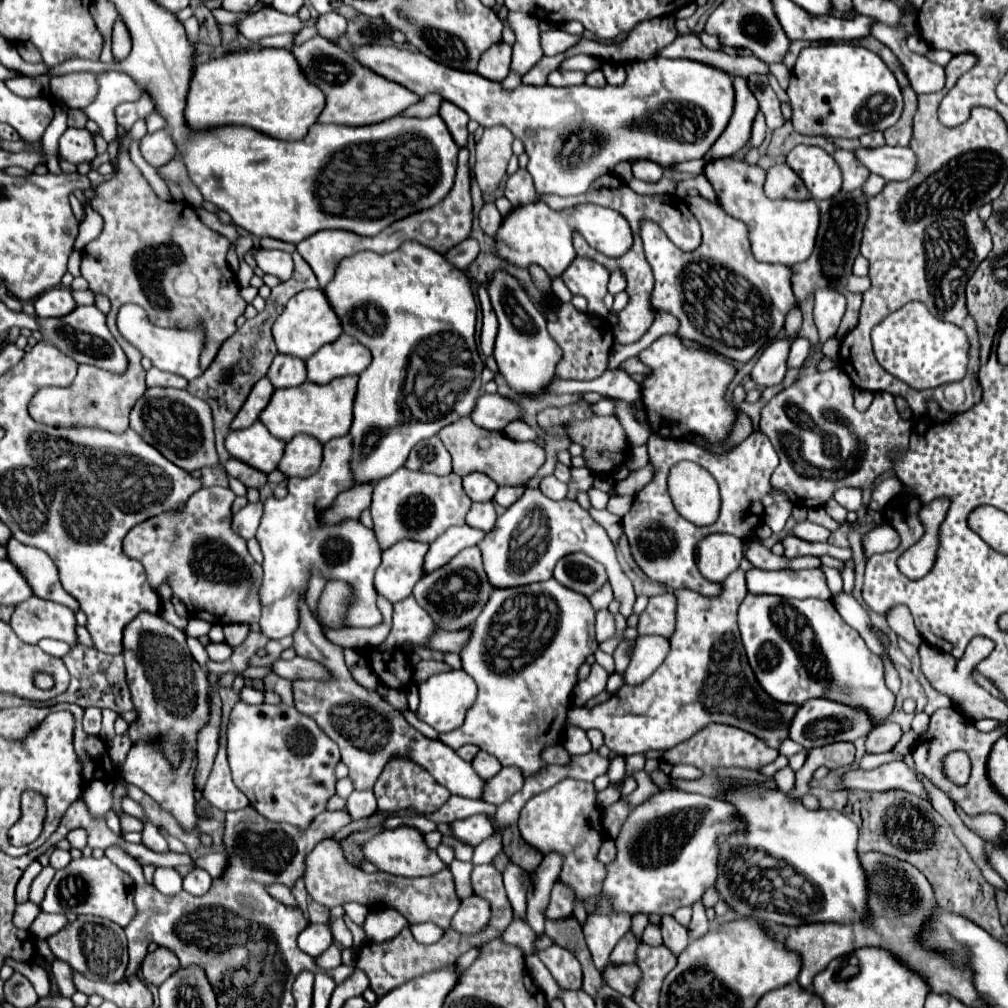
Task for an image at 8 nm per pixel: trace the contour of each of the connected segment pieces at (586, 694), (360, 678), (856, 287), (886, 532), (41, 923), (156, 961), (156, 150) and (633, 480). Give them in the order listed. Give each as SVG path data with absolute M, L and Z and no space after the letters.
M592 663L592 669L590 669L588 679L580 681L580 683L574 687L572 703L574 703L574 705L586 705L588 699L596 697L598 693L602 693L602 691L606 689L606 681L608 681L608 671L606 671L602 665Z
M354 665L350 673L352 673L352 677L354 677L360 685L364 685L364 687L368 687L368 689L376 689L376 687L378 687L378 677L370 671L368 665L366 665L366 667Z
M852 275L852 277L848 279L848 291L864 293L866 289L870 289L870 279L868 279L868 277L856 277L856 275Z
M878 525L864 537L864 549L868 557L874 553L886 553L890 549L894 551L898 545L900 545L900 535L890 525Z
M41 911L29 930L38 940L44 940L60 931L62 925L66 925L66 923L68 921L63 914L49 914Z
M158 947L156 951L148 953L146 959L144 959L144 965L142 965L142 977L146 983L152 983L152 985L160 985L164 983L176 969L180 967L180 961L178 957L166 949L166 947Z
M156 131L140 139L140 153L152 167L160 167L176 155L176 145L166 131Z
M648 463L648 465L642 467L642 469L630 471L630 475L628 475L624 481L620 481L620 485L616 487L616 493L618 493L618 495L634 497L648 481L652 481L652 477L654 477L654 469L652 469L652 465Z

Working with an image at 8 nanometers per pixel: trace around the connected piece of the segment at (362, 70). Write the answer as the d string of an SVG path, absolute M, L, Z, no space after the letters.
M312 37L310 41L302 43L302 45L294 45L292 55L296 57L300 69L304 75L308 75L308 67L310 67L310 75L308 81L312 85L316 85L318 89L322 89L324 97L326 97L326 107L322 109L318 123L334 123L334 125L372 125L372 123L380 123L384 119L390 119L394 115L398 115L402 109L406 109L408 105L418 101L418 95L404 89L402 85L388 81L384 77L380 77L378 73L374 73L372 69L360 65L352 53L344 51L342 47L338 47L332 41L326 41L324 37Z

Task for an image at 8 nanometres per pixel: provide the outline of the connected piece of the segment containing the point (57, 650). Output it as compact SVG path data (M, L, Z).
M42 639L42 641L38 641L38 647L44 649L44 653L54 655L54 657L62 657L70 649L68 643L62 643L62 641L56 641L56 639Z

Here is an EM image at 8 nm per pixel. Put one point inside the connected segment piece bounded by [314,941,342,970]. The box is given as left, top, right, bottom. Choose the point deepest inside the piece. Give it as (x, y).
(331, 958)

